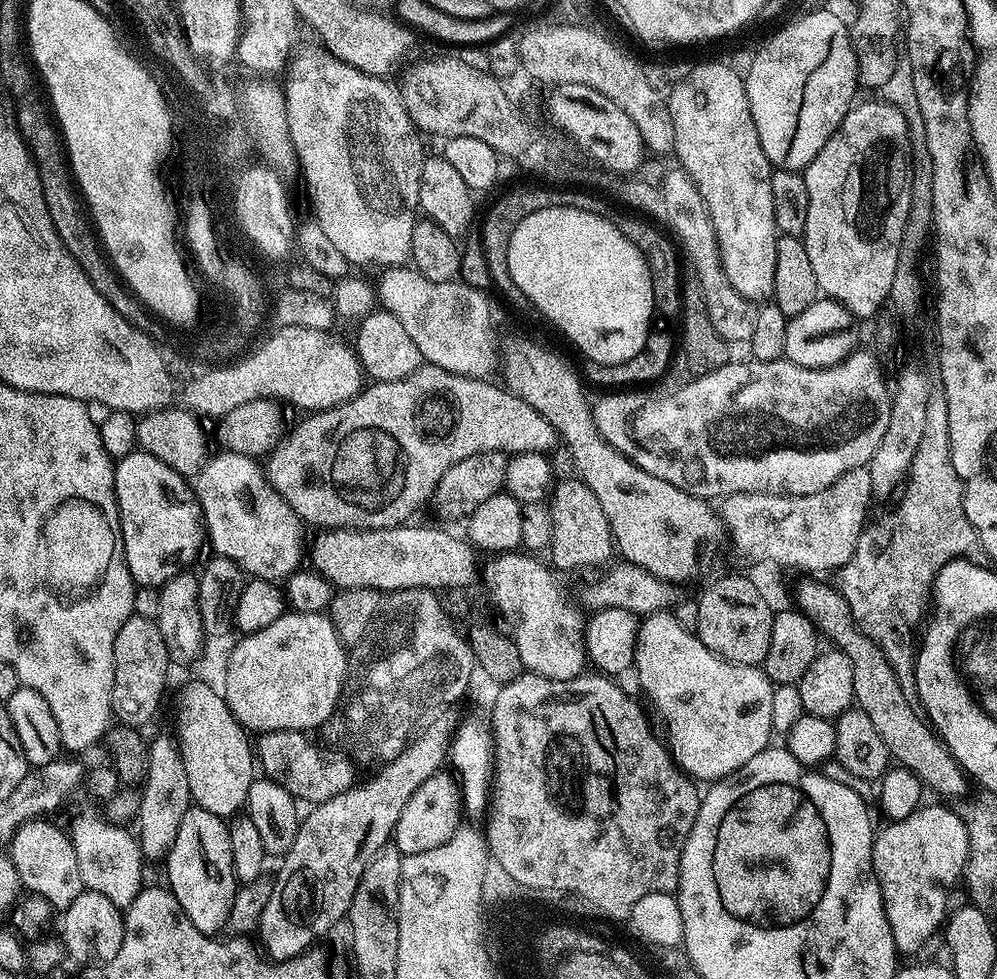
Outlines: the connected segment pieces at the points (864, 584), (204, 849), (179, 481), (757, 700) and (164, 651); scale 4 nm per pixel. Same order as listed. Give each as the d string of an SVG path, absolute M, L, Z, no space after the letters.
M933 391L928 403L922 442L918 442L918 454L914 454L912 459L912 471L906 477L904 490L904 497L896 508L896 521L892 524L892 533L889 534L888 541L879 548L878 545L872 544L871 531L861 532L856 553L852 555L848 564L839 569L838 588L852 611L856 627L880 647L902 686L902 694L912 702L916 700L916 648L914 636L912 640L912 631L915 630L916 623L918 628L925 617L932 582L938 570L942 570L942 566L946 566L951 560L967 557L978 548L976 531L970 518L966 518L964 509L964 484L954 470L950 454L950 418L943 391Z
M197 806L189 808L186 818L182 818L182 826L178 826L178 838L174 838L167 854L167 864L167 887L171 888L174 898L178 898L186 918L190 918L198 930L219 933L216 931L227 925L238 891L226 820Z
M139 450L130 453L126 458L115 461L116 470L116 505L120 511L120 529L122 530L122 542L124 543L124 557L126 558L126 566L132 575L133 584L142 588L159 588L165 584L170 578L174 578L179 572L185 571L189 567L188 564L200 552L200 547L205 547L206 533L200 515L200 501L197 500L195 491L190 487L189 481L185 477L180 476L166 463L160 462L158 458L154 458L150 454Z
M668 610L662 612L652 612L649 616L640 620L640 629L638 630L638 638L636 639L636 663L634 665L634 673L636 672L636 680L640 683L642 691L648 695L650 703L656 707L658 715L664 719L664 728L668 731L666 735L666 747L672 754L672 759L676 765L680 767L681 772L693 781L708 780L707 782L715 782L723 780L726 776L733 776L742 766L746 766L746 762L750 762L750 758L754 758L754 754L758 754L762 749L769 747L770 738L773 739L774 733L772 723L770 722L770 698L772 697L773 683L769 680L768 675L764 672L763 667L754 664L731 664L728 660L724 660L721 656L715 656L707 646L700 641L699 636L695 632L687 632L678 622L678 618Z
M132 615L126 623L122 626L122 630L118 630L118 638L114 638L114 686L112 687L112 715L117 721L125 728L135 728L137 730L143 729L143 724L148 724L156 716L156 711L160 708L160 699L164 696L164 687L168 684L168 659L170 659L170 653L166 642L162 638L160 628L156 624L155 620L147 620L141 616Z

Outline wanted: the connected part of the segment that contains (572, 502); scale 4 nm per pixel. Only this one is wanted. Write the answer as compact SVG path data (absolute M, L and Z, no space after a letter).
M578 478L564 481L560 489L555 489L556 501L551 501L552 521L554 522L554 534L550 555L551 563L561 573L580 572L583 568L600 568L611 556L614 556L612 531L610 522L606 522L606 514L602 510L602 502Z

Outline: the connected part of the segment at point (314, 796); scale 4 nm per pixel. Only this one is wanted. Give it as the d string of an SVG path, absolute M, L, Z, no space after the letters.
M274 730L273 732L261 732L259 733L258 739L254 744L254 751L255 751L255 759L258 761L258 768L259 771L263 773L267 779L273 780L274 782L278 782L278 786L282 786L289 792L290 795L295 796L297 801L304 802L304 800L309 800L309 805L315 806L317 804L324 804L330 798L334 798L338 794L342 794L346 790L350 790L354 785L357 783L358 778L356 778L356 768L357 765L353 763L351 759L345 753L339 750L331 750L332 752L327 752L324 748L319 748L318 745L315 744L314 741L311 740L311 735L305 734L303 732L295 732L294 730Z

